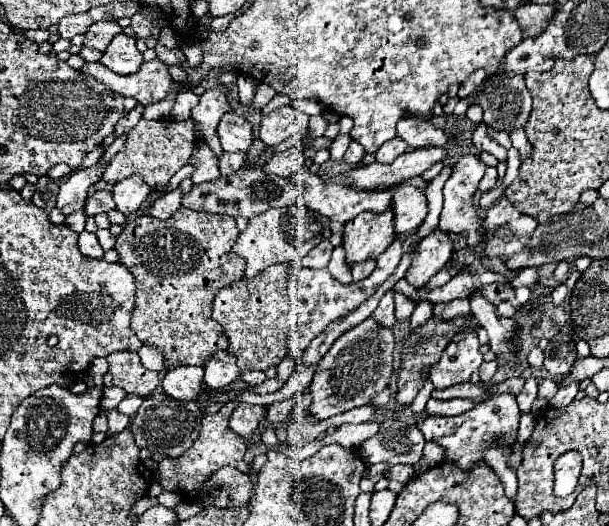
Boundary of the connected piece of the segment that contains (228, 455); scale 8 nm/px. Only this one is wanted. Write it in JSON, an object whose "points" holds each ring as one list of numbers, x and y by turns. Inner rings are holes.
{"points":[[227,401,223,405,223,409,219,413,213,415,205,415,201,421,201,431,199,431,199,439,191,445,191,449,187,449,179,459,163,459,159,463,159,469,153,473,155,479,161,483,163,489,167,491,195,491,201,489,203,483,221,467,229,465,239,469,241,473,249,473,249,465,245,463,245,451,247,451,247,443,241,435,233,433,229,429,229,417,231,411,237,407,237,401]]}

